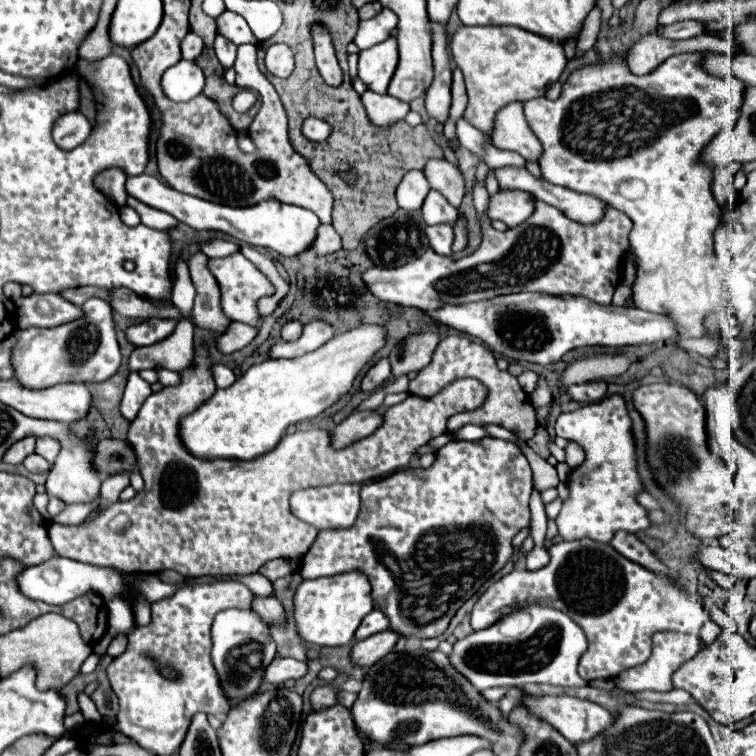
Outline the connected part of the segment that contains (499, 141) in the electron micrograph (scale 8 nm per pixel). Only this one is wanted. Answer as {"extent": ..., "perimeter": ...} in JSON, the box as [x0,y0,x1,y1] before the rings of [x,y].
{"extent":[492,101,542,159],"perimeter":[[[512,101],[504,105],[494,119],[492,127],[492,143],[500,149],[510,149],[520,153],[524,159],[538,159],[542,153],[542,145],[526,123],[520,101]]]}

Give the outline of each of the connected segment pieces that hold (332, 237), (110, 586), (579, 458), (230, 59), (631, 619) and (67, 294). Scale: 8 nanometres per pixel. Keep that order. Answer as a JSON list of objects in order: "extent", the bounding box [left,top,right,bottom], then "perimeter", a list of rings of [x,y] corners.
[{"extent":[306,225,342,257],"perimeter":[[[320,225],[318,233],[316,233],[316,239],[312,241],[312,245],[308,247],[306,253],[312,253],[312,255],[320,257],[320,255],[336,253],[336,251],[340,251],[340,247],[342,247],[340,237],[334,231],[334,227],[332,225]]]},{"extent":[16,557,150,625],"perimeter":[[[52,557],[40,565],[26,567],[16,577],[16,583],[26,597],[36,599],[36,601],[44,601],[50,605],[64,605],[76,597],[82,597],[84,593],[96,593],[96,595],[104,597],[106,601],[110,601],[114,597],[126,597],[132,603],[136,625],[148,625],[150,605],[148,605],[148,599],[140,591],[136,591],[136,587],[132,587],[132,583],[136,583],[136,577],[146,577],[146,575],[130,575],[120,569],[108,569],[108,567],[90,565],[90,563],[84,565],[80,561],[72,561],[66,557]]]},{"extent":[565,441,585,469],"perimeter":[[[568,441],[568,445],[565,449],[566,463],[571,469],[580,466],[585,460],[584,450],[575,442]]]},{"extent":[214,35,236,71],"perimeter":[[[218,35],[216,43],[214,43],[214,51],[216,51],[216,57],[222,63],[224,71],[228,71],[236,61],[236,45],[232,41],[224,39],[222,35]]]},{"extent":[472,539,710,681],"perimeter":[[[592,539],[560,541],[552,547],[548,547],[548,553],[550,553],[550,563],[546,567],[542,567],[538,571],[514,569],[512,573],[504,575],[496,583],[492,583],[480,595],[480,599],[476,601],[476,605],[472,609],[472,629],[474,631],[494,625],[510,609],[522,609],[530,603],[546,603],[546,605],[566,613],[572,621],[576,621],[582,627],[582,631],[588,639],[588,649],[580,657],[578,675],[584,681],[594,681],[594,679],[614,679],[622,671],[648,661],[648,657],[652,653],[652,635],[654,633],[658,633],[658,631],[698,633],[700,627],[710,619],[708,611],[702,605],[698,591],[690,589],[682,577],[678,577],[678,575],[668,577],[668,575],[650,571],[650,569],[626,559],[608,543],[598,543]]]},{"extent":[60,287,108,305],"perimeter":[[[92,287],[64,289],[64,291],[60,291],[60,295],[62,295],[66,301],[74,303],[74,305],[82,305],[82,303],[84,303],[86,299],[90,299],[92,295],[98,295],[98,297],[102,297],[102,299],[108,301],[108,291],[106,291],[106,289],[92,289]]]}]

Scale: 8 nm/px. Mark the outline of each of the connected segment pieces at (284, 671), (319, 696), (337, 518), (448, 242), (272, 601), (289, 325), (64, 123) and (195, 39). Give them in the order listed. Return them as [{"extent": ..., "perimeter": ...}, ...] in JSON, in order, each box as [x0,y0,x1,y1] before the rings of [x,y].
[{"extent":[264,657,306,685],"perimeter":[[[276,657],[264,671],[264,681],[280,685],[288,679],[300,679],[306,675],[306,663],[290,657]]]},{"extent":[312,685,336,709],"perimeter":[[[322,685],[322,687],[316,687],[312,697],[312,707],[314,709],[320,709],[320,707],[328,707],[328,705],[336,705],[336,691],[330,687],[330,685]]]},{"extent":[290,483,360,529],"perimeter":[[[334,483],[328,487],[296,491],[290,499],[292,513],[308,525],[322,529],[350,529],[360,513],[360,483]]]},{"extent":[426,223,454,255],"perimeter":[[[440,223],[426,227],[426,235],[430,239],[430,247],[440,255],[450,255],[450,247],[454,241],[454,223]]]},{"extent":[252,597,282,625],"perimeter":[[[254,597],[252,599],[252,609],[260,613],[260,617],[264,617],[264,621],[268,625],[272,623],[282,623],[280,615],[282,615],[282,605],[276,597]]]},{"extent":[282,319,302,339],"perimeter":[[[290,319],[282,327],[282,339],[296,339],[302,333],[302,325],[296,319]]]},{"extent":[54,111,92,149],"perimeter":[[[68,111],[64,117],[60,115],[58,121],[54,121],[54,141],[60,149],[74,149],[78,143],[84,143],[84,139],[90,135],[92,125],[80,111]]]},{"extent":[182,31,204,59],"perimeter":[[[190,31],[190,33],[182,39],[182,57],[184,57],[184,59],[196,59],[196,57],[200,55],[202,47],[204,47],[202,39],[200,39],[196,33]]]}]

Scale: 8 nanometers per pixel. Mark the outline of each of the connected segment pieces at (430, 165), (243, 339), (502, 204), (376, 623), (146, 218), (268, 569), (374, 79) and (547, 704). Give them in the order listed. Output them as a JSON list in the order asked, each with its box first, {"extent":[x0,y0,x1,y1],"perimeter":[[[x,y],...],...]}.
[{"extent":[424,159,464,207],"perimeter":[[[430,159],[424,167],[424,173],[430,181],[430,187],[440,191],[454,207],[460,207],[464,197],[464,175],[458,165],[446,159]]]},{"extent":[218,321,256,353],"perimeter":[[[232,321],[228,331],[218,339],[218,349],[222,353],[232,353],[232,351],[238,351],[238,349],[246,347],[254,337],[256,337],[256,333],[254,333],[252,325]]]},{"extent":[488,191,536,227],"perimeter":[[[498,191],[490,197],[488,217],[504,221],[508,227],[516,227],[534,213],[534,207],[536,201],[526,191]]]},{"extent":[354,611,388,641],"perimeter":[[[370,611],[364,619],[362,619],[362,623],[360,623],[360,627],[356,629],[356,633],[354,633],[354,641],[362,641],[362,639],[366,639],[366,637],[370,637],[370,635],[374,635],[374,633],[380,633],[380,631],[384,631],[384,629],[388,629],[388,619],[384,617],[384,613],[382,611]]]},{"extent":[128,199,178,231],"perimeter":[[[128,199],[128,205],[134,207],[138,213],[140,213],[140,219],[144,225],[148,227],[156,227],[156,229],[164,229],[164,231],[170,231],[172,227],[178,227],[178,221],[176,217],[172,217],[170,213],[164,213],[164,211],[156,211],[144,203],[140,203],[138,199]]]},{"extent":[258,559,292,581],"perimeter":[[[272,559],[272,561],[268,561],[266,565],[262,565],[262,567],[258,569],[258,573],[264,575],[264,577],[268,577],[270,581],[276,581],[276,579],[280,579],[280,577],[290,575],[292,569],[290,569],[290,561],[288,561],[288,559]]]},{"extent":[358,37,398,95],"perimeter":[[[390,37],[360,53],[358,77],[366,83],[370,91],[386,95],[396,65],[398,65],[398,43],[396,37]]]},{"extent":[522,695,616,743],"perimeter":[[[526,695],[522,699],[522,705],[526,705],[530,711],[538,713],[540,719],[548,721],[552,727],[556,727],[568,741],[572,743],[584,743],[584,741],[592,741],[598,735],[602,735],[606,729],[610,729],[616,721],[616,715],[610,713],[608,709],[604,709],[598,703],[592,701],[584,701],[578,697],[570,697],[570,695],[562,695],[562,697],[534,697],[534,695]]]}]

